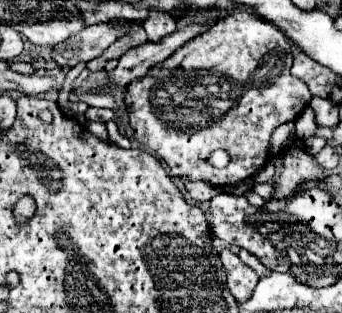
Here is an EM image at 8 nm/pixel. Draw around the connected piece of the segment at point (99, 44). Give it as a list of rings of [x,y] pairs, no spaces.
[[[114,20],[114,22],[86,26],[82,34],[54,46],[52,58],[58,62],[58,66],[70,66],[70,68],[80,62],[90,62],[92,58],[98,58],[112,42],[124,36],[132,26],[134,26],[132,20]]]

